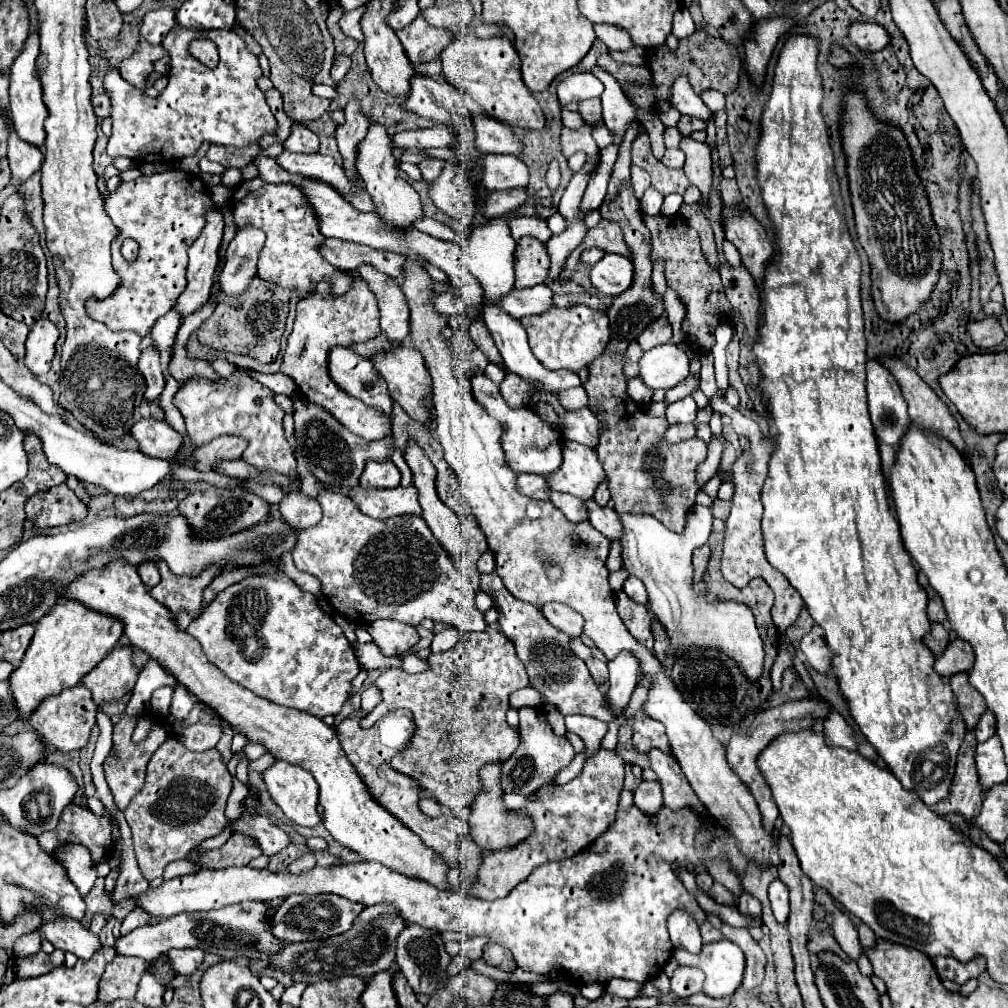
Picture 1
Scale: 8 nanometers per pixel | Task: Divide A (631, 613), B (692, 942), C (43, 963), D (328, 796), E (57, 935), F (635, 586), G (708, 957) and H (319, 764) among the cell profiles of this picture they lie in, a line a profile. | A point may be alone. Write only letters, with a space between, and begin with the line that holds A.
A
B
C
D H
E
F
G

